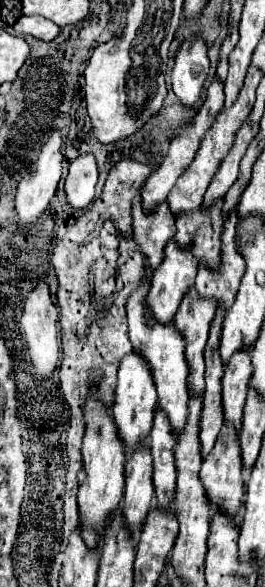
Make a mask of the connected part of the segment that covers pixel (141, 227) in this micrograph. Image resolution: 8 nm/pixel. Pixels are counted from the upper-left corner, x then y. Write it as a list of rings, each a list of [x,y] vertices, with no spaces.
[[[135,196],[133,202],[133,238],[151,268],[157,268],[163,260],[165,244],[175,236],[175,218],[167,210],[167,202],[159,202],[151,214],[145,214],[141,208],[141,196]]]

